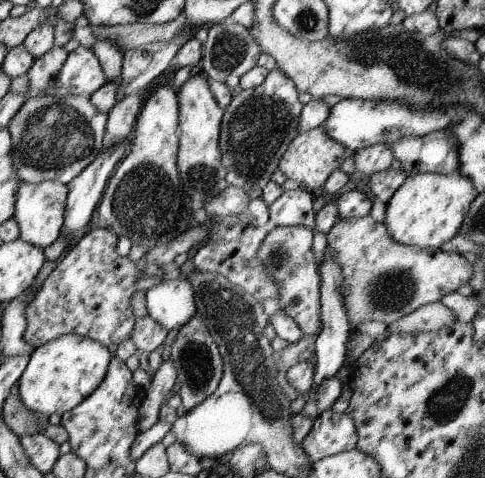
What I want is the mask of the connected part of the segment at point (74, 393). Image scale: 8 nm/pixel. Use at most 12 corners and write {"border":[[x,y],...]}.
{"border":[[76,333],[35,347],[16,383],[49,417],[103,382],[107,348]]}

